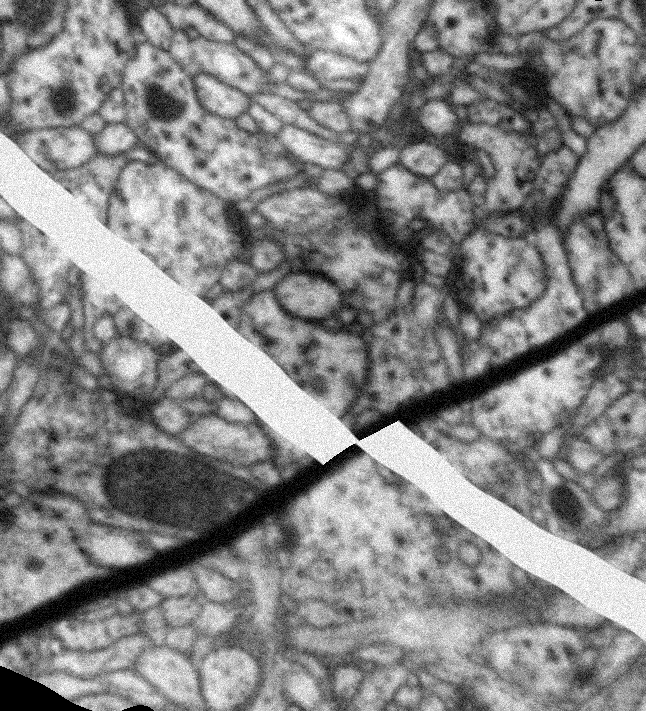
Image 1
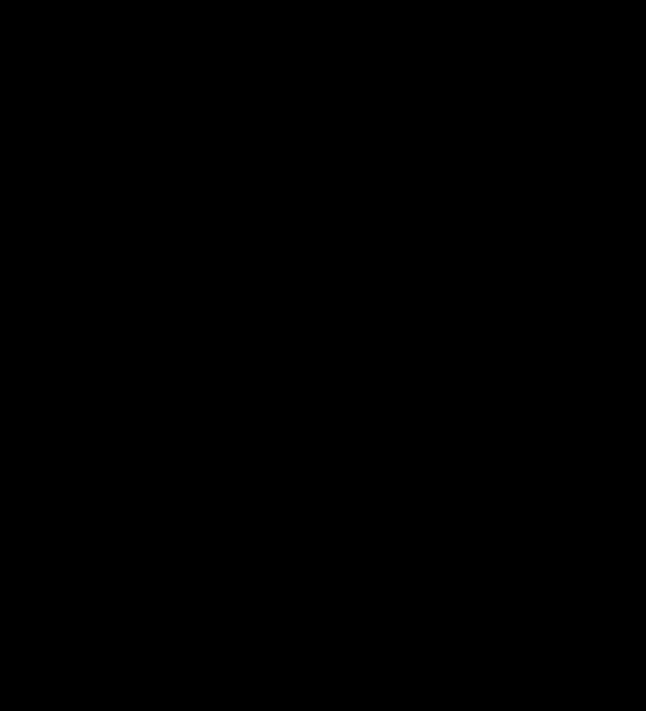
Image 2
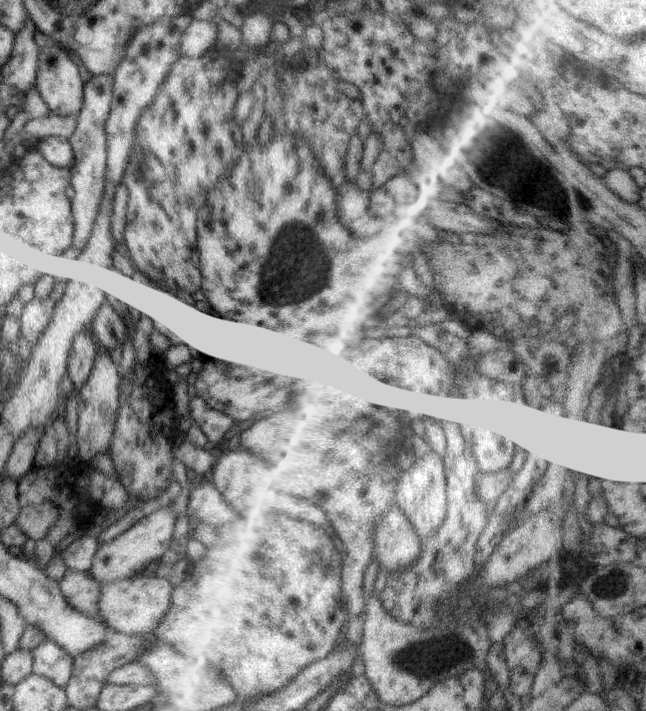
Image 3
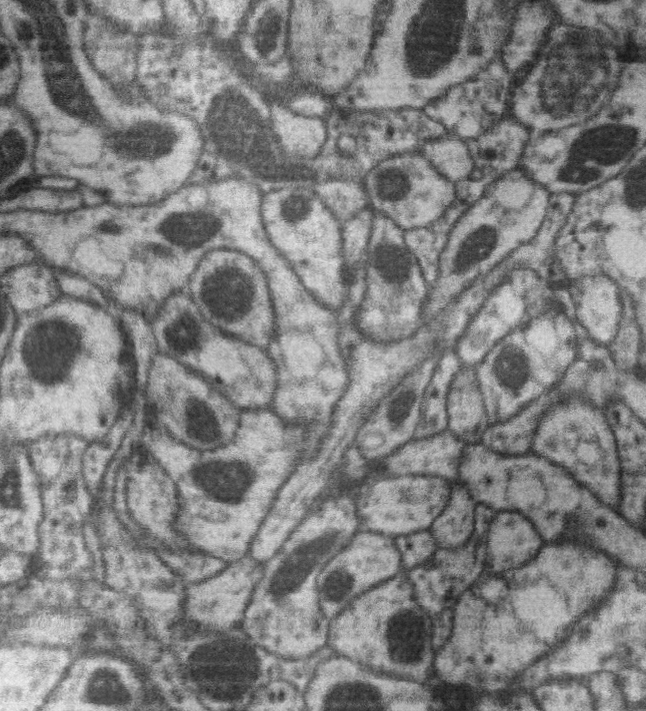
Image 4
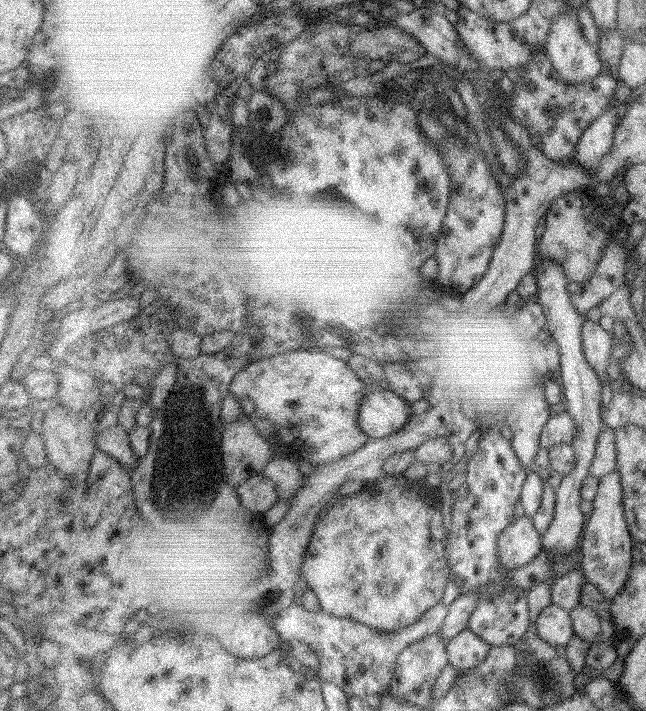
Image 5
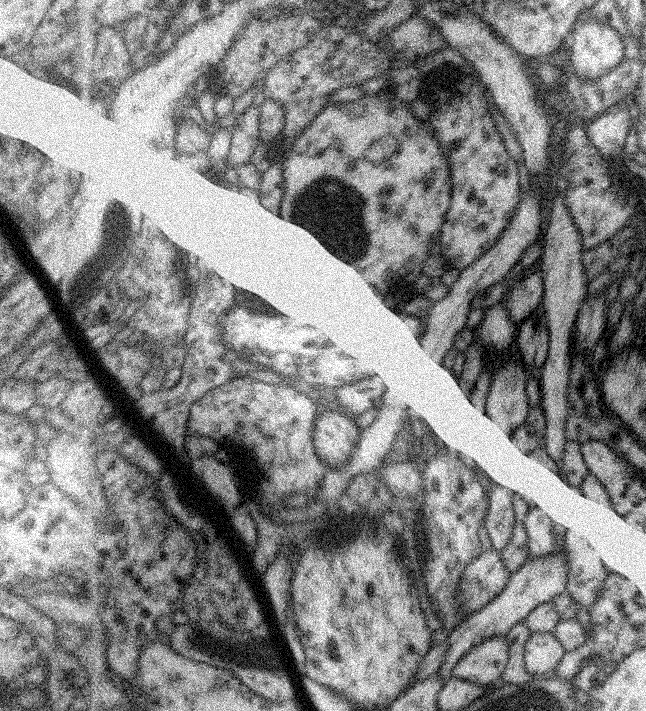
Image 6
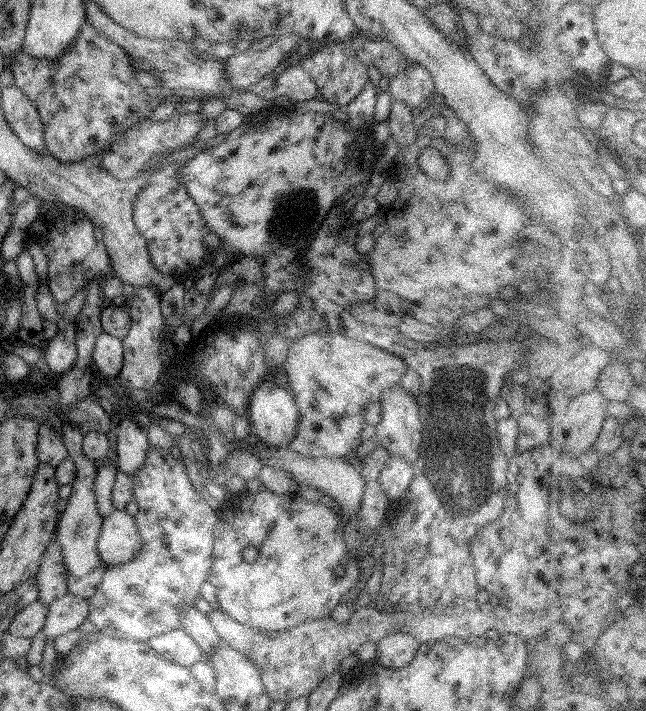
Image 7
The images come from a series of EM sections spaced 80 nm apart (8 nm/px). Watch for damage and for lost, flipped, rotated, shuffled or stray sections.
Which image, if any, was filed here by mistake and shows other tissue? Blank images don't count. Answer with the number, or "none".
4

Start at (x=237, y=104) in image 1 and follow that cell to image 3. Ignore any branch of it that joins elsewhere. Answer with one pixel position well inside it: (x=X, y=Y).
(x=134, y=604)

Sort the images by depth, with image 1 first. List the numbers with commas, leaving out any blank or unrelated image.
1, 7, 5, 6, 3

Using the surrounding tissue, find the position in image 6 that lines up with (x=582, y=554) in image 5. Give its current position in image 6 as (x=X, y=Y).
(x=560, y=574)

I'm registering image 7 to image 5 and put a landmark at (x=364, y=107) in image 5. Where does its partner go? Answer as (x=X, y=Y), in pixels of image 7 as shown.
(x=285, y=130)

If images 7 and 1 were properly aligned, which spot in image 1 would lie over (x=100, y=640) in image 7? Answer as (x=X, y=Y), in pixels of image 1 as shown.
(x=124, y=47)

